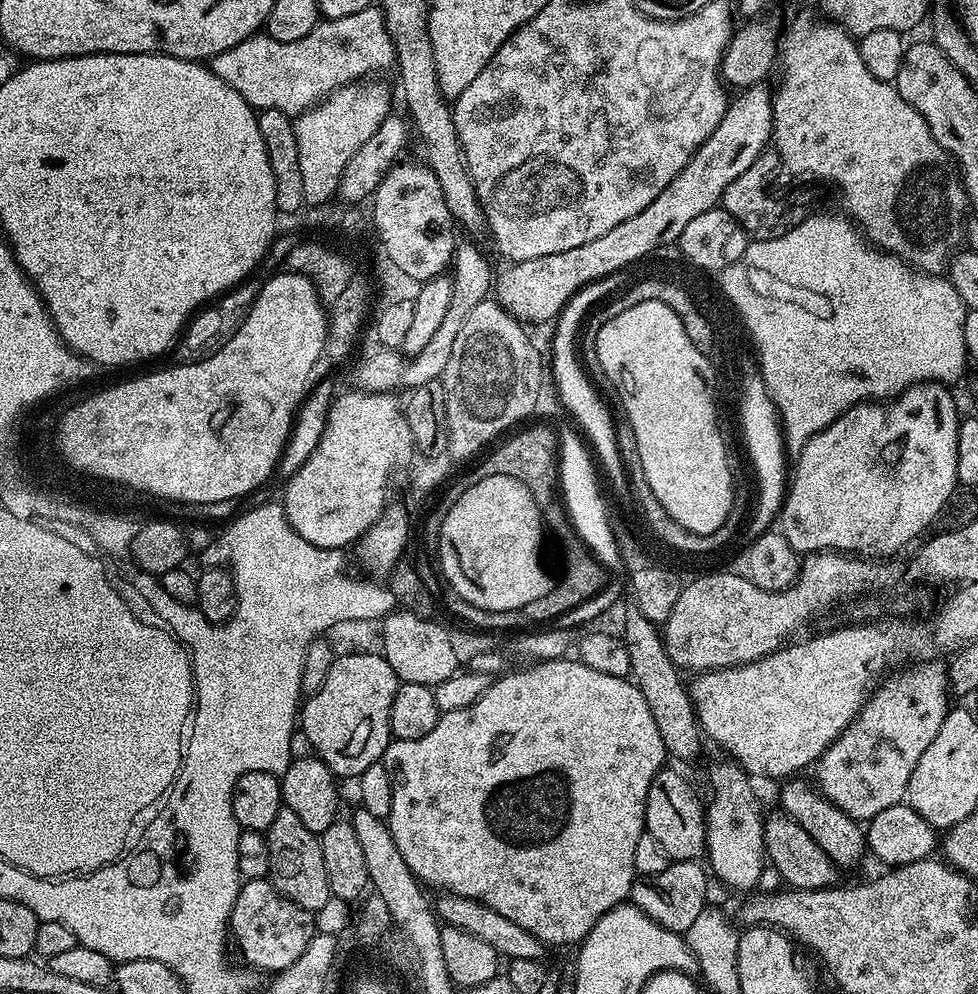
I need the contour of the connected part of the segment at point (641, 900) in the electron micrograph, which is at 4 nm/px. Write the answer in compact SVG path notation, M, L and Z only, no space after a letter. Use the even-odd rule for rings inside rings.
M677 860L665 865L661 872L652 872L649 876L637 875L636 881L632 883L630 903L666 930L684 934L690 930L690 926L697 921L698 914L702 914L709 903L710 876L703 867L699 868L696 860Z

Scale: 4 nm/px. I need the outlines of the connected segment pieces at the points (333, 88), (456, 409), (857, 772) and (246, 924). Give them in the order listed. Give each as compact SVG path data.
M373 6L361 10L358 14L349 14L347 18L337 20L321 19L316 29L306 38L298 38L298 42L278 42L273 36L257 34L238 42L238 46L230 46L230 50L222 50L222 54L213 56L210 61L212 72L226 82L251 108L263 110L265 108L277 108L293 118L301 112L308 111L327 98L332 92L337 92L346 84L354 84L363 81L371 72L384 72L391 69L396 62L396 47L392 44L392 38L388 33L388 26L384 21L384 14L379 7Z
M484 298L478 306L474 306L474 310L470 310L466 322L462 322L462 330L458 330L458 339L450 353L450 362L446 362L442 383L446 394L448 452L460 460L474 455L479 448L487 449L497 439L495 436L499 432L507 433L515 429L524 422L519 420L526 419L540 400L540 383L544 380L544 372L546 376L546 368L540 365L540 352L532 345L524 328L525 325L496 303L495 299Z
M933 658L896 670L901 672L893 671L883 681L884 689L882 684L879 691L869 695L860 713L850 722L850 726L842 730L840 737L816 761L815 787L820 795L834 802L834 806L838 806L838 810L842 810L850 818L867 822L874 818L874 814L882 814L882 810L890 810L890 806L901 803L907 797L910 774L914 774L914 766L918 766L918 758L926 754L926 746L930 746L930 742L938 738L942 730L942 722L950 711L948 669L943 663L940 665L940 662L939 659Z
M267 878L244 880L241 883L228 926L231 943L245 960L241 961L249 969L268 972L267 974L286 970L286 966L294 966L294 962L302 958L306 946L310 946L317 933L315 915L290 902Z

